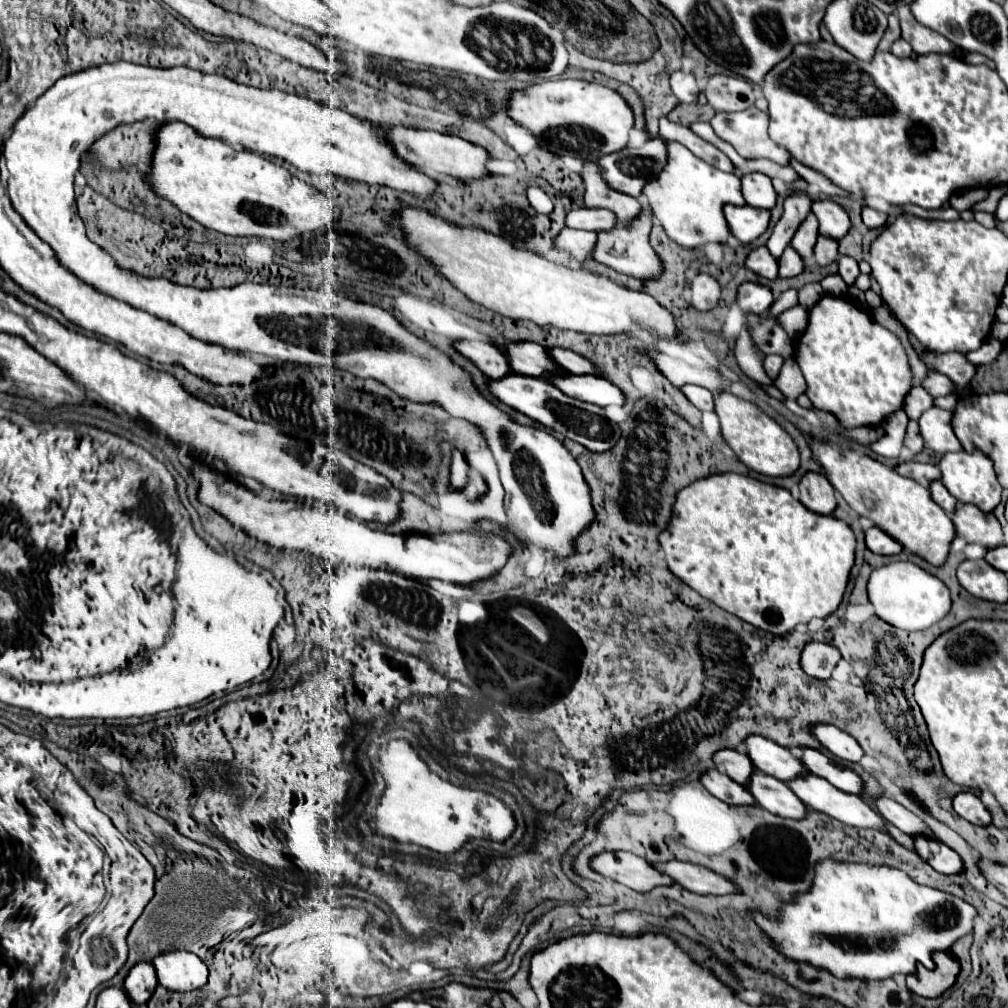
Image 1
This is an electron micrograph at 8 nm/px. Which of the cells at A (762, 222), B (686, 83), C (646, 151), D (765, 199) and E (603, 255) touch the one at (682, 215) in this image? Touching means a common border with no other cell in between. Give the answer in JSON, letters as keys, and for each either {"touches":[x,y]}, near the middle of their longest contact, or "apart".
{"A":{"touches":[724,214]},"B":"apart","C":{"touches":[657,173]},"D":{"touches":[741,191]},"E":{"touches":[650,206]}}

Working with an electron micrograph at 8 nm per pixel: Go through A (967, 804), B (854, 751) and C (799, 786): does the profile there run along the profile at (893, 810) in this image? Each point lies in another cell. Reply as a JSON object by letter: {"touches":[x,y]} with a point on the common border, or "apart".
{"A":"apart","B":"apart","C":{"touches":[880,813]}}

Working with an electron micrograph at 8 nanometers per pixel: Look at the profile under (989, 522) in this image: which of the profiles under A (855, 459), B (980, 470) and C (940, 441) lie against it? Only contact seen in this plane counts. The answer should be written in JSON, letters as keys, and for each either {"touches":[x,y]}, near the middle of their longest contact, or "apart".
{"A":{"touches":[953,525]},"B":{"touches":[975,506]},"C":"apart"}

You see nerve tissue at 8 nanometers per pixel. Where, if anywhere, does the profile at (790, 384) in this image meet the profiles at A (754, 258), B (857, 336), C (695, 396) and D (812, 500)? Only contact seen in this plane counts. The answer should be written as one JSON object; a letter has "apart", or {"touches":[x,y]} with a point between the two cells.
{"A":"apart","B":{"touches":[801,373]},"C":"apart","D":"apart"}

